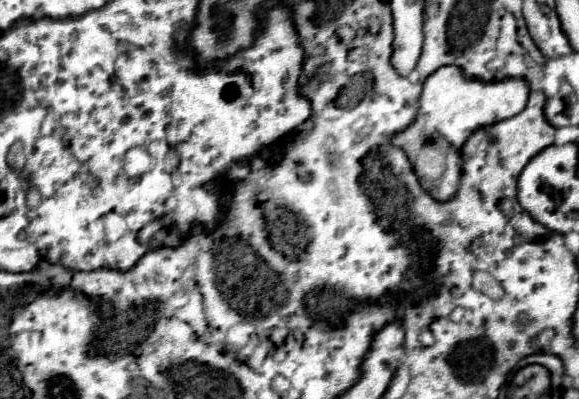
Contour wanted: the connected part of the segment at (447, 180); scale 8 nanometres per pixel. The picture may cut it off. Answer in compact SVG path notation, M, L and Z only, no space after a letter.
M440 66L434 74L430 74L423 85L422 95L419 99L420 108L414 122L404 128L402 132L396 132L392 136L392 144L402 148L408 155L414 168L414 160L422 144L434 142L442 144L446 148L444 154L444 174L436 180L424 180L418 176L424 190L436 200L450 200L458 191L460 183L460 168L458 168L458 152L462 150L468 136L488 124L506 120L516 116L526 108L530 88L524 78L504 78L504 80L492 80L482 82L476 78L466 78L462 68L458 66Z

